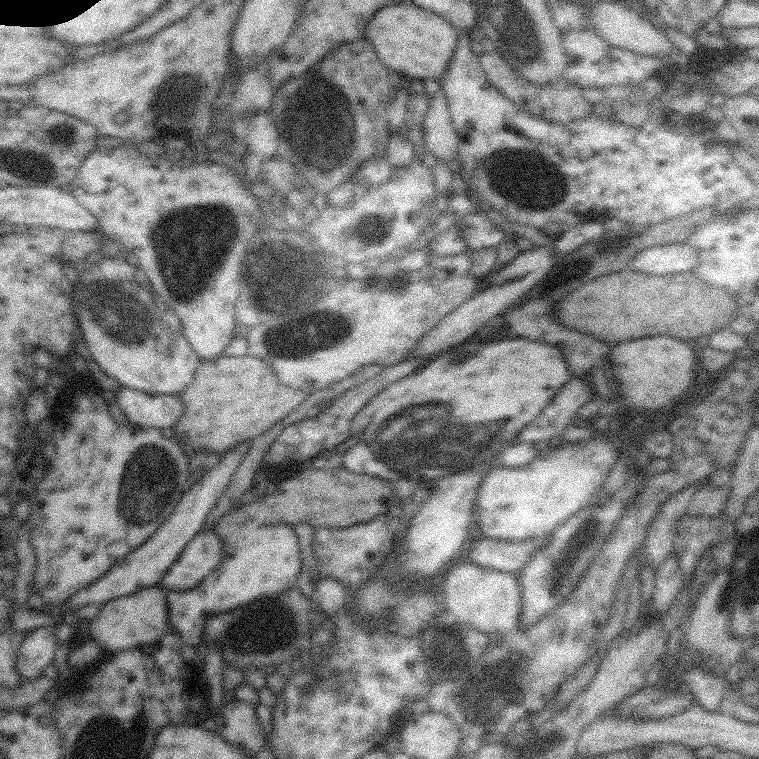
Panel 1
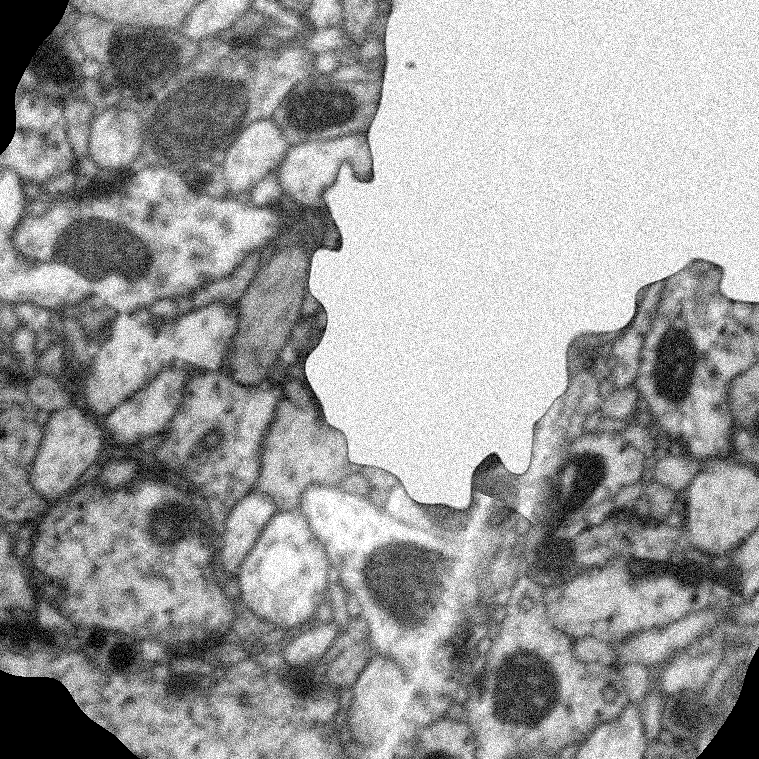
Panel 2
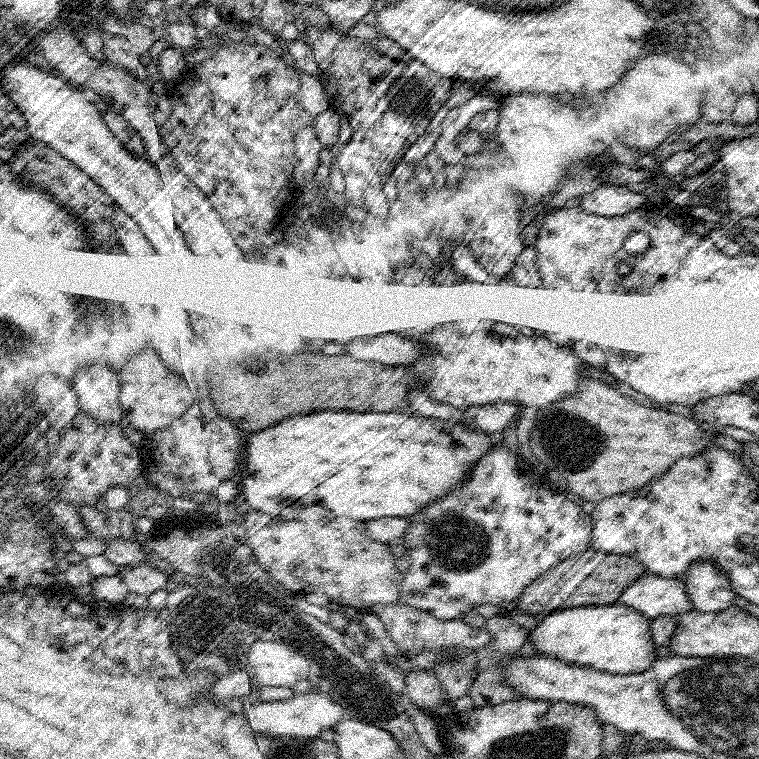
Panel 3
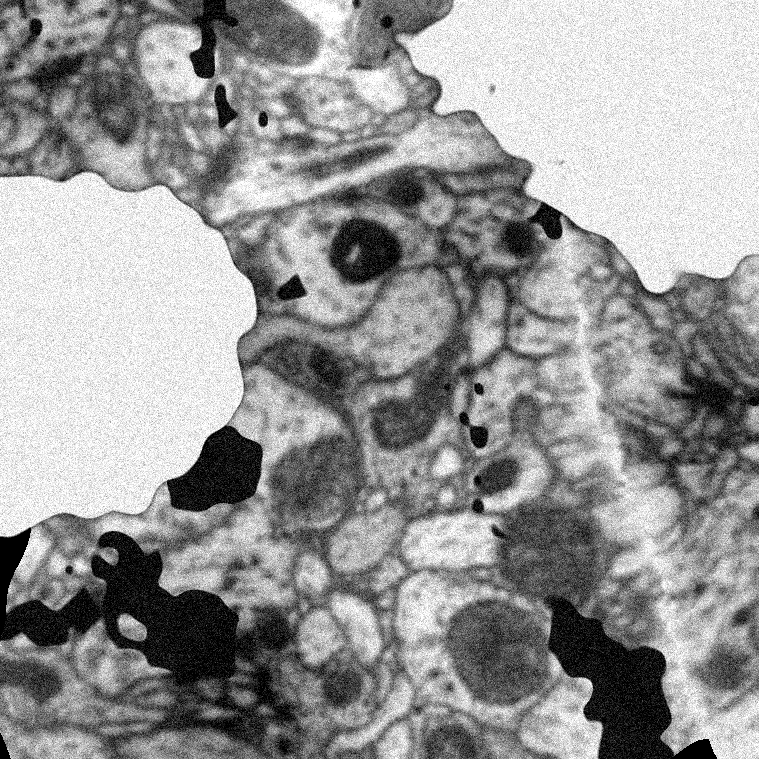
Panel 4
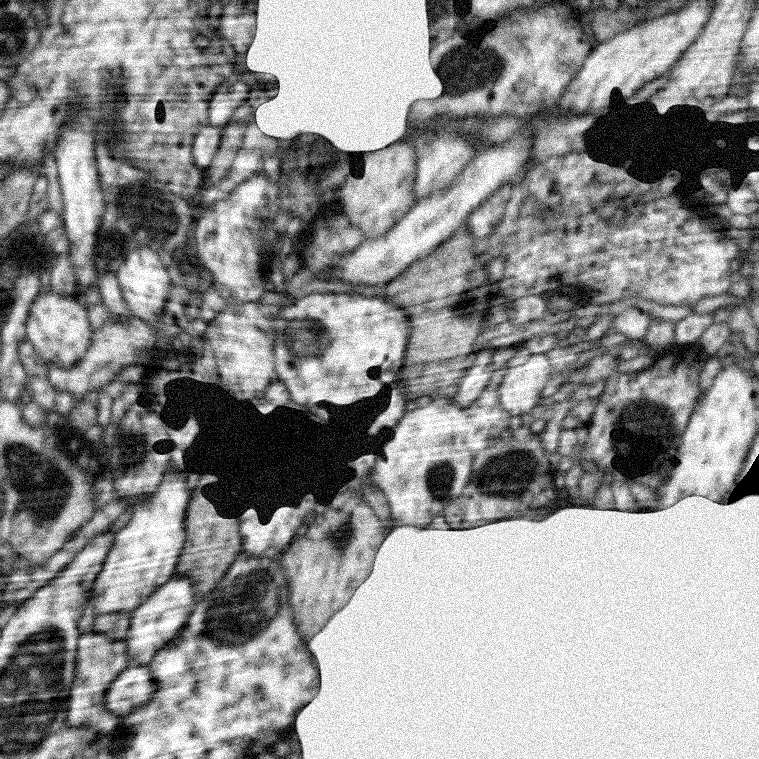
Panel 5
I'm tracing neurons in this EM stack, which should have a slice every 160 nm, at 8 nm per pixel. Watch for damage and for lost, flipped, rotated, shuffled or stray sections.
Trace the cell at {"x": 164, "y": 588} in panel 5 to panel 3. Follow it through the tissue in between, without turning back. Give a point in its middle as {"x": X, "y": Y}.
{"x": 657, "y": 597}

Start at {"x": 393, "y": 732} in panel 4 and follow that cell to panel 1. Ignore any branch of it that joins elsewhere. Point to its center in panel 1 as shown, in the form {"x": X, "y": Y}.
{"x": 427, "y": 736}

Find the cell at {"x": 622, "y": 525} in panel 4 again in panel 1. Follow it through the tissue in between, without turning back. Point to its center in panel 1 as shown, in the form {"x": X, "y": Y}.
{"x": 144, "y": 617}

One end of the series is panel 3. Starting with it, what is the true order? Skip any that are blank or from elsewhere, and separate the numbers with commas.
3, 5, 1, 2, 4

